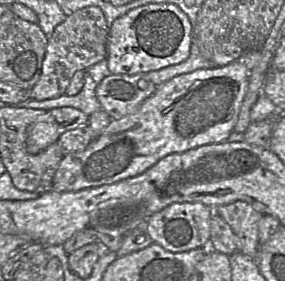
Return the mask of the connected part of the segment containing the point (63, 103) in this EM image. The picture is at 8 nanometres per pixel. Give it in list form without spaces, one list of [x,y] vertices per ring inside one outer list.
[[[86,71],[84,76],[84,85],[78,94],[69,96],[64,93],[58,97],[46,100],[27,100],[16,106],[32,109],[44,109],[45,111],[59,107],[73,107],[90,116],[94,112],[102,109],[101,104],[96,97],[96,86],[97,83]]]

